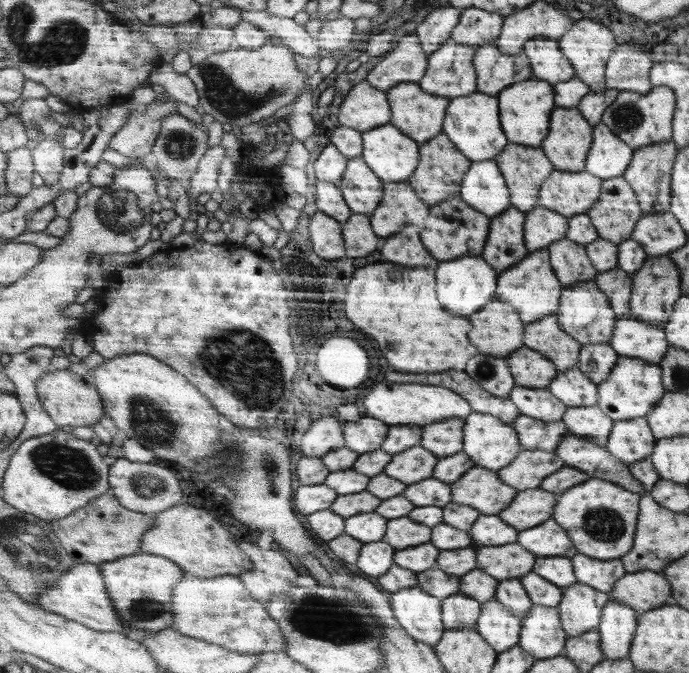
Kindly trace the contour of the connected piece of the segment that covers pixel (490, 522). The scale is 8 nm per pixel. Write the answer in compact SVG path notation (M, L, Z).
M480 516L476 524L470 528L472 540L476 540L482 546L500 546L500 544L514 543L516 530L508 524L504 524L498 516Z

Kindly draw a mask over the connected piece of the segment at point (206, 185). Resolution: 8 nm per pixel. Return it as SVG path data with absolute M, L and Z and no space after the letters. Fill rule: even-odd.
M221 145L209 148L203 155L196 173L190 180L190 191L187 193L191 202L196 201L200 194L204 194L204 192L211 193L218 189L218 167L224 156L225 150Z

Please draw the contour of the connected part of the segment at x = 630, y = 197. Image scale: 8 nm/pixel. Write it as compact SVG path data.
M616 177L604 181L602 202L586 214L600 238L620 243L632 237L634 226L637 226L644 212L629 182L624 177Z

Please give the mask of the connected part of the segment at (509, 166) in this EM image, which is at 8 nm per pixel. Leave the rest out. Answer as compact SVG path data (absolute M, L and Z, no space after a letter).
M510 144L493 159L508 184L512 206L526 214L538 206L541 184L556 168L540 147Z

